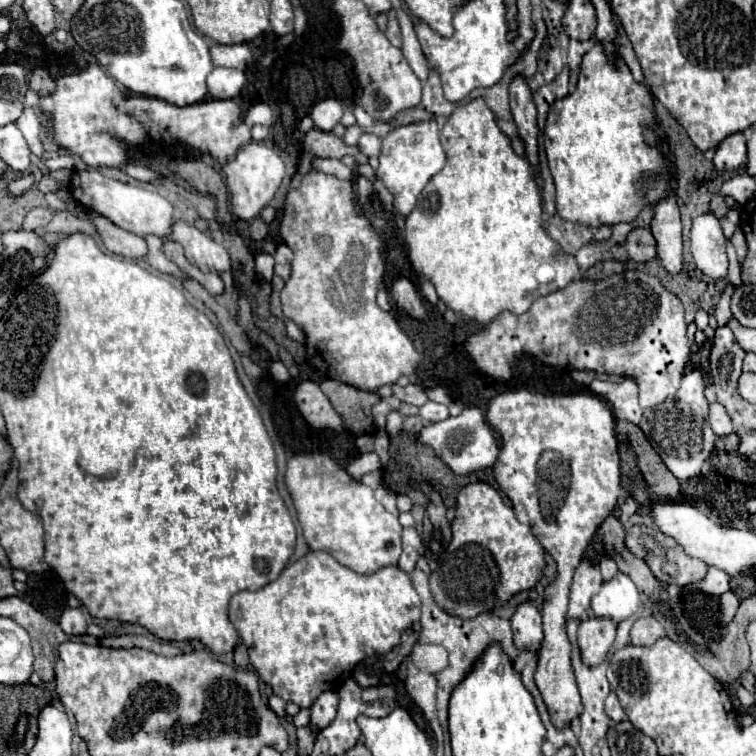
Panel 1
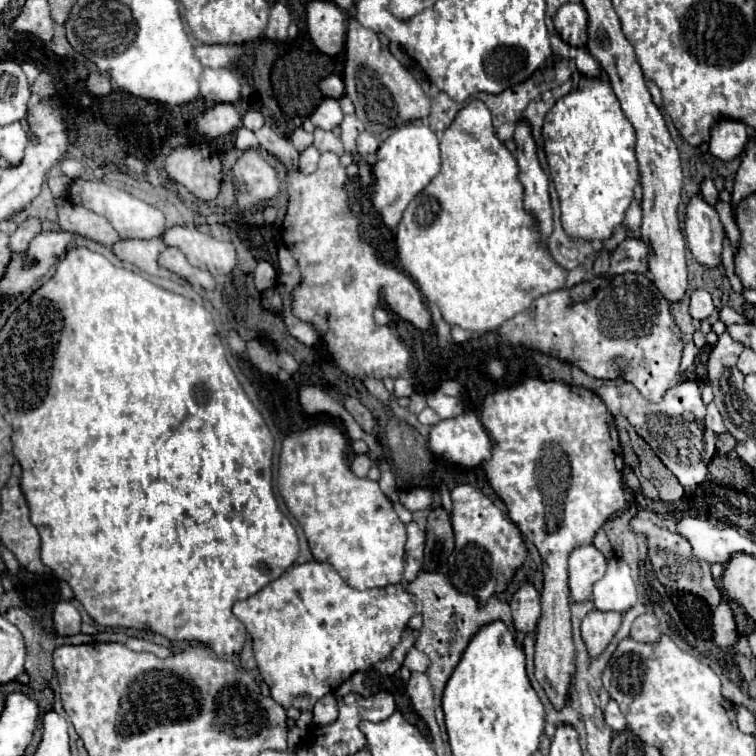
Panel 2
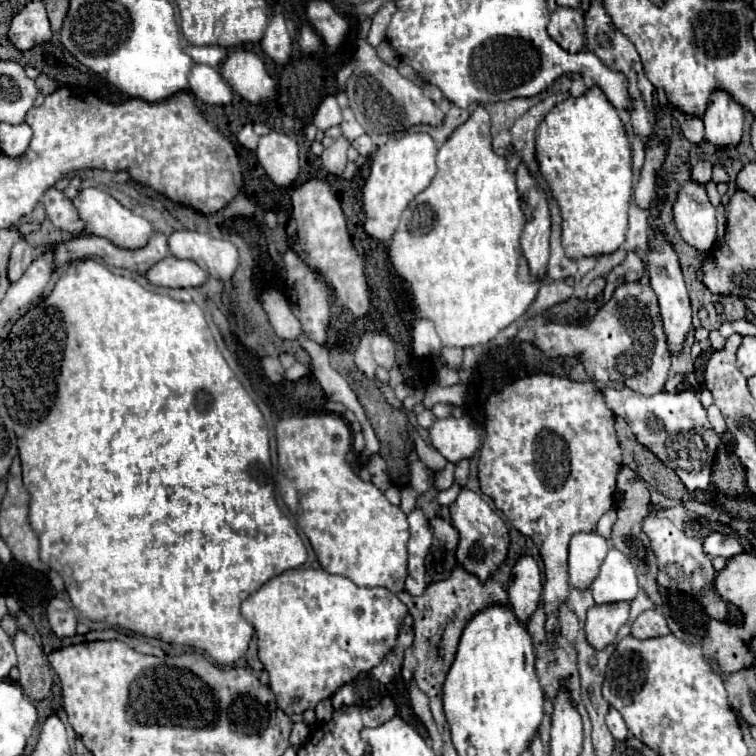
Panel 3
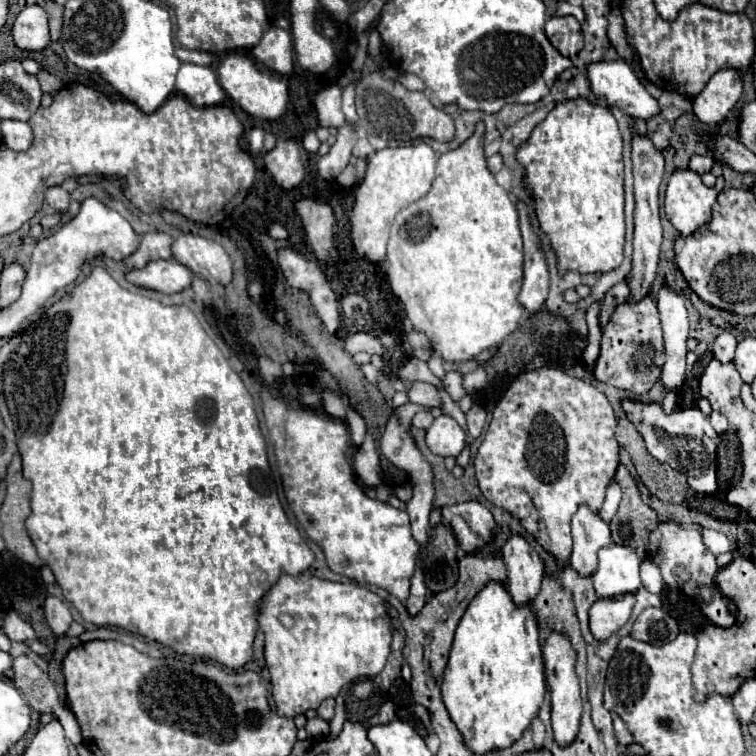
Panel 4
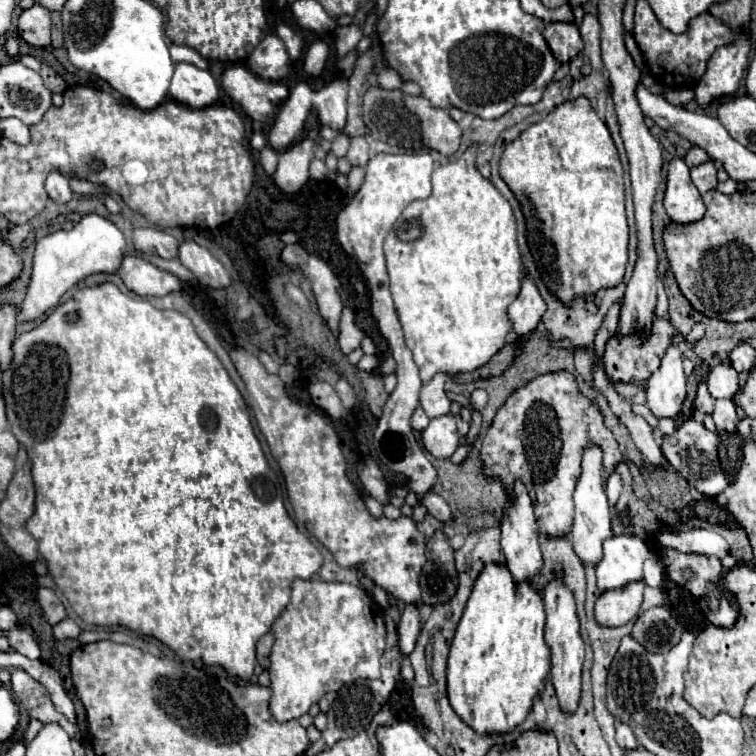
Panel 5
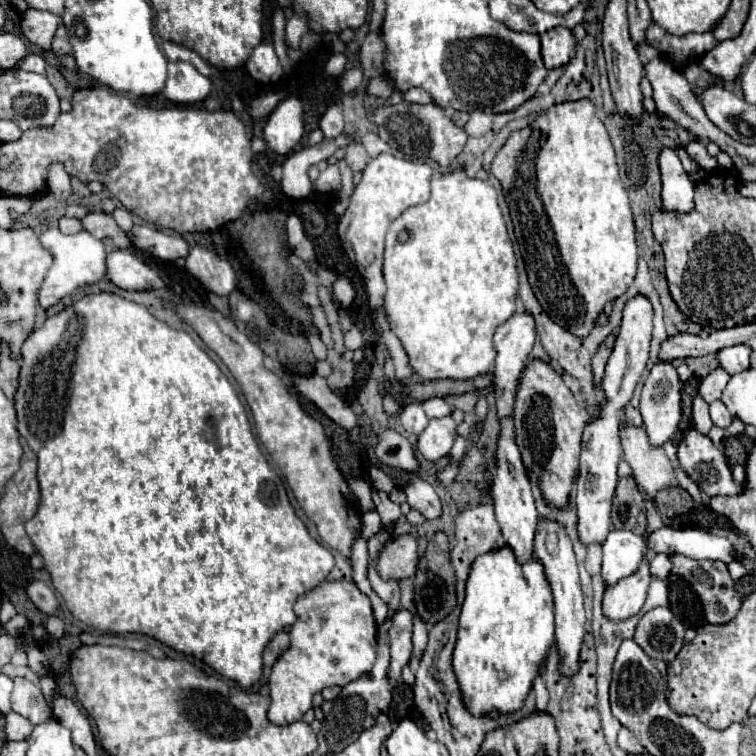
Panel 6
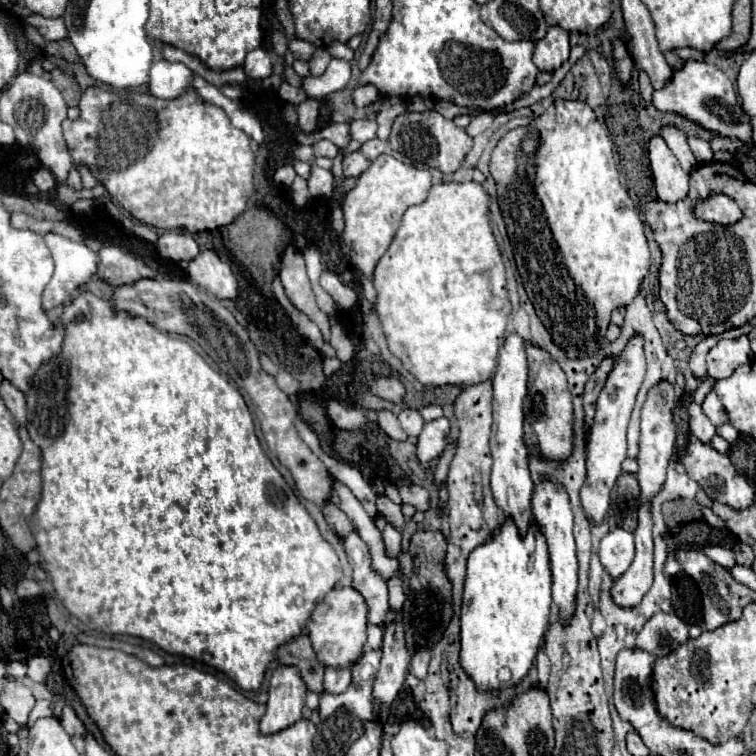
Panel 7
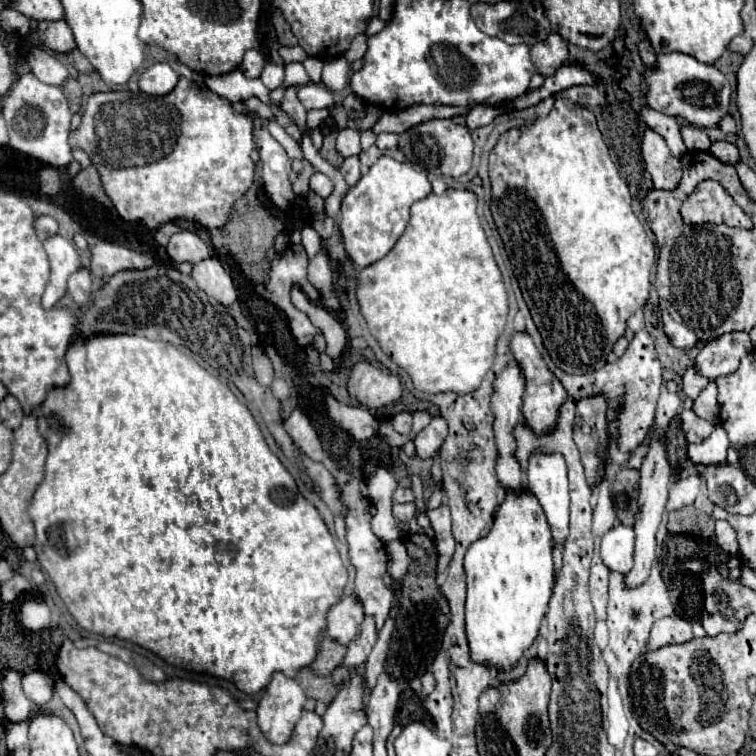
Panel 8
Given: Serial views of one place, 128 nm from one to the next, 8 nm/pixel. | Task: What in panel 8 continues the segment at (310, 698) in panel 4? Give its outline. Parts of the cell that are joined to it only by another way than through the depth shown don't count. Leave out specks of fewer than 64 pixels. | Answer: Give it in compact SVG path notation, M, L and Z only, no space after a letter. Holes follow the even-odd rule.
M342 596L340 602L328 610L326 620L328 620L326 624L328 636L338 644L348 646L364 620L360 600L356 600L356 596ZM274 672L258 704L258 726L270 744L284 744L302 714L306 696L296 680Z

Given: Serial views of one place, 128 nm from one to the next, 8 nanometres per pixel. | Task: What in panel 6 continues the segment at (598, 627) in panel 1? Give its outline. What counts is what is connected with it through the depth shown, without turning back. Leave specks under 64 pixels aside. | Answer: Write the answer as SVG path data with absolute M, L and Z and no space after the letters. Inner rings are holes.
M644 558L638 572L620 580L618 584L606 588L604 600L602 600L604 616L608 616L614 622L636 616L646 600L650 580L652 580L652 576L648 570L648 558Z

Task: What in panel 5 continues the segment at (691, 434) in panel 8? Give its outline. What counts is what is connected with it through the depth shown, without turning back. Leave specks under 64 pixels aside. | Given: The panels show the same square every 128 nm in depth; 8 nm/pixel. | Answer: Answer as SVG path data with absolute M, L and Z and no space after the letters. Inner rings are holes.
M702 380L700 386L698 386L698 396L696 396L694 406L698 406L698 412L702 412L702 414L711 414L713 404L714 398L710 396L710 392L706 388L706 380Z

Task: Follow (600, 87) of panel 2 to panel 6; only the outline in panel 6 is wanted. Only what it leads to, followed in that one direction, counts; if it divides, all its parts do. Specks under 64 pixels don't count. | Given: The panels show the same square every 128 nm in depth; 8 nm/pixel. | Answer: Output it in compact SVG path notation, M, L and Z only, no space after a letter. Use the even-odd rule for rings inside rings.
M586 98L554 104L530 126L512 132L494 158L492 174L504 188L516 240L536 298L552 320L576 336L588 336L604 304L624 294L632 284L638 260L630 200L620 180L610 136L596 116L594 104Z

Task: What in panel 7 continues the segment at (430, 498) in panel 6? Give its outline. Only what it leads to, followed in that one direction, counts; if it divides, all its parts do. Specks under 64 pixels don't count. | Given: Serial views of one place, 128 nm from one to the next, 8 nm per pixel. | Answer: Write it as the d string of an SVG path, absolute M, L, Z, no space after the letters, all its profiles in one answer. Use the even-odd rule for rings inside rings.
M414 484L402 486L400 488L400 496L402 496L404 504L412 504L416 510L426 512L430 508L430 494L422 486L414 486Z

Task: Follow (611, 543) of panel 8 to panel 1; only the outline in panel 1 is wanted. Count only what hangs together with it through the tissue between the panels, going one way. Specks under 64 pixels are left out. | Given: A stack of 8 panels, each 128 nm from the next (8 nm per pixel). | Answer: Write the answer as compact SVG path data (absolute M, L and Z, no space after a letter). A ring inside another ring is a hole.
M618 572L614 580L604 582L600 592L592 598L592 612L598 618L610 618L620 624L622 620L634 616L640 608L640 592L634 582Z

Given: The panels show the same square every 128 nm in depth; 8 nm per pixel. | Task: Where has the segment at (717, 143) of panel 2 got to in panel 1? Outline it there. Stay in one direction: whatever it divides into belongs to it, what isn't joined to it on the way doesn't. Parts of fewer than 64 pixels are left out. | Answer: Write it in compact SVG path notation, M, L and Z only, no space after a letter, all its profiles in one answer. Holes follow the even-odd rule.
M740 132L724 138L720 142L720 146L716 148L716 156L714 156L714 166L718 170L738 170L738 168L746 168L748 164L748 156L746 156L746 140Z

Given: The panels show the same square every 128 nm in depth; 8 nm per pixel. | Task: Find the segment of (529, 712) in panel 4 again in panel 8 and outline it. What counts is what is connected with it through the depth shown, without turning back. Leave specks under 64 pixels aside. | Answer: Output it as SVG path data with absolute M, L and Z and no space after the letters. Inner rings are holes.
M508 492L504 502L500 504L494 526L488 536L476 540L464 560L466 568L466 636L470 646L470 658L476 664L484 664L496 670L512 670L516 662L522 658L524 650L532 646L538 636L538 628L546 614L552 588L554 588L554 562L552 562L552 534L548 528L548 520L538 500L530 492Z

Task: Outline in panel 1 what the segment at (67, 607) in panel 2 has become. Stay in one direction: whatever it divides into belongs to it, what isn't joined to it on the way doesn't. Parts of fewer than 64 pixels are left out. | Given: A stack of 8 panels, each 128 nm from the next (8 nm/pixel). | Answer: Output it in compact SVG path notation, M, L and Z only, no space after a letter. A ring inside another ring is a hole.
M66 608L62 612L60 626L68 636L82 636L82 634L86 634L86 628L88 628L84 614L76 608Z

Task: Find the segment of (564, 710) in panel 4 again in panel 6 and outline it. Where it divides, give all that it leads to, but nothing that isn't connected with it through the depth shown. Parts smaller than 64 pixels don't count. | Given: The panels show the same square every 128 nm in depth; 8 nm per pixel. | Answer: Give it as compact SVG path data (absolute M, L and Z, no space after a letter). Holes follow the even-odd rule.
M538 522L538 534L536 534L536 560L544 568L544 576L550 584L552 596L554 596L554 614L556 614L556 650L560 654L560 674L562 676L574 676L580 666L580 648L584 640L584 606L582 606L582 590L578 580L578 568L576 568L576 556L572 552L572 544L564 532L564 528L558 522Z

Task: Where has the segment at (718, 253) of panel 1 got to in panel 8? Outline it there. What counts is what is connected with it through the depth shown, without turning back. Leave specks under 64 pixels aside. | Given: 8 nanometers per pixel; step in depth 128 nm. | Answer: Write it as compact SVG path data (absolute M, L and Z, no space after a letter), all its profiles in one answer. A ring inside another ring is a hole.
M650 128L644 132L642 158L646 162L646 170L652 176L654 188L672 190L676 184L680 184L680 160L672 156L664 138Z

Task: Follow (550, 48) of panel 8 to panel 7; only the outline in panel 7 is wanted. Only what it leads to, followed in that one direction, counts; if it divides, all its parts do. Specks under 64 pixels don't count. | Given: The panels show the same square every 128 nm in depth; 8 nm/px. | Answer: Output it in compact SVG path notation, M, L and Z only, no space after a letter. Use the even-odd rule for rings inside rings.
M552 26L548 30L548 34L542 40L536 42L534 64L538 66L538 70L554 72L562 66L562 62L568 60L568 52L570 52L568 32L564 32L562 28Z

